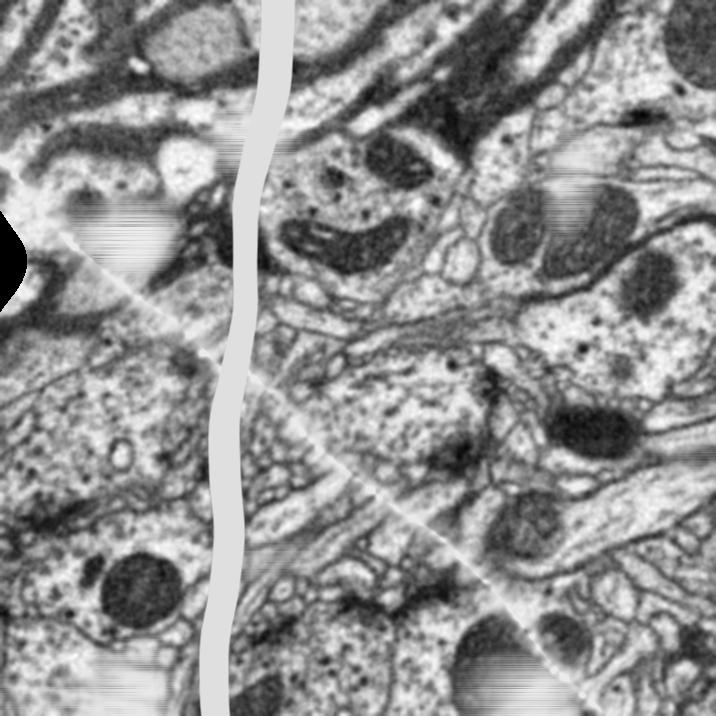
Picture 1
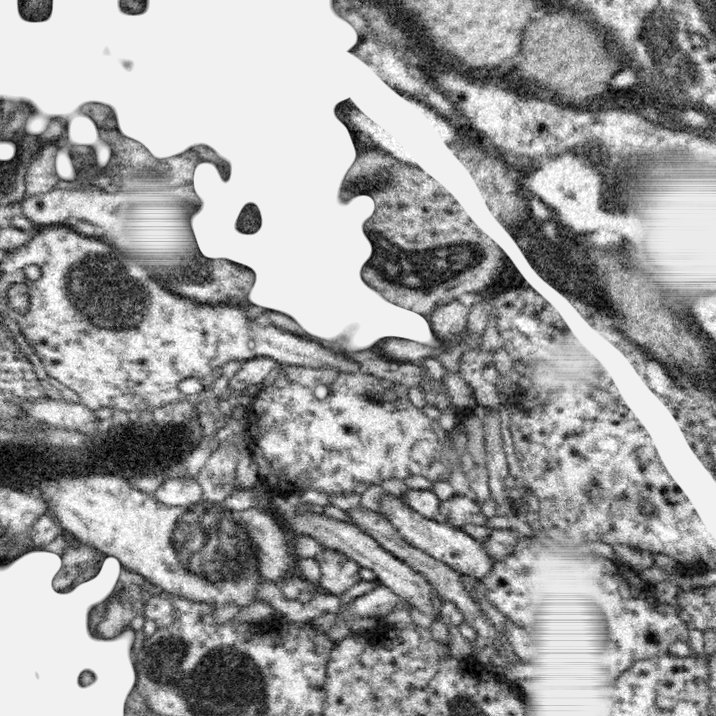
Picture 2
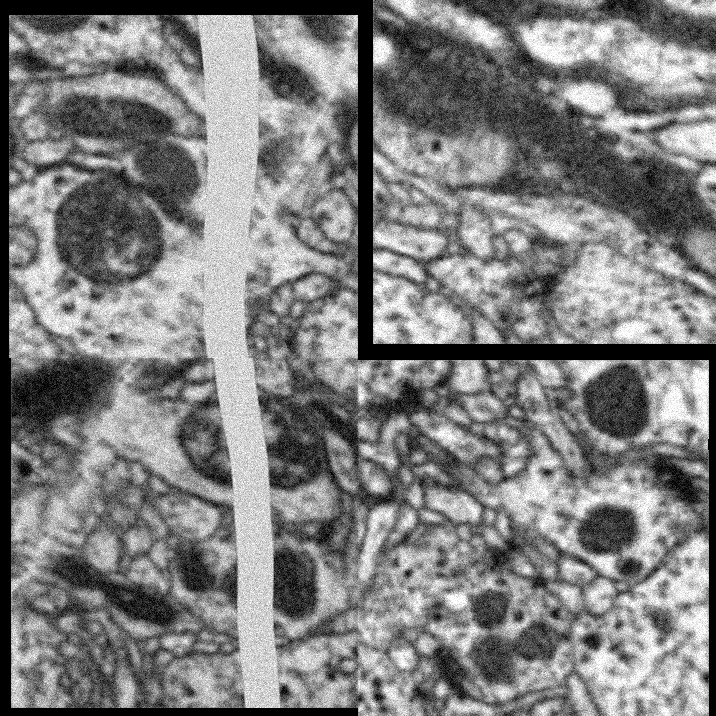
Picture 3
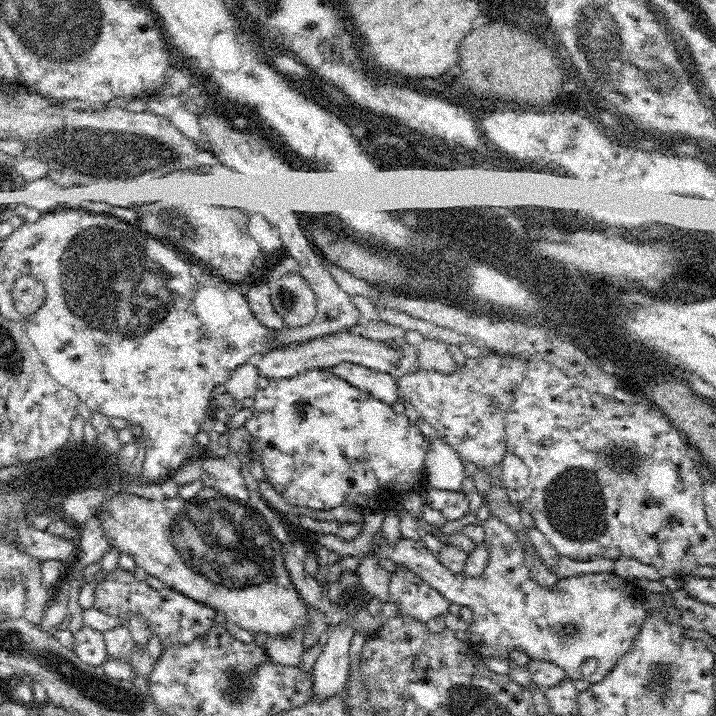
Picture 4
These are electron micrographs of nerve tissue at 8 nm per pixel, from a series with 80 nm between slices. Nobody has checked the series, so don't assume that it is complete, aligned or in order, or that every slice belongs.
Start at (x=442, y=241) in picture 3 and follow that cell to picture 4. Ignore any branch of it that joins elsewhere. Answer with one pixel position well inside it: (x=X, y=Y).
(x=348, y=345)

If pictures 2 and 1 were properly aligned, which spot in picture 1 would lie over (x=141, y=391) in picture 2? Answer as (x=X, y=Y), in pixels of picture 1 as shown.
(x=612, y=382)

